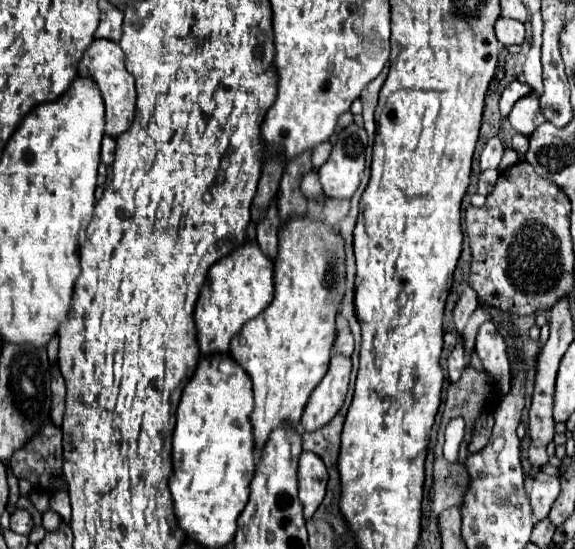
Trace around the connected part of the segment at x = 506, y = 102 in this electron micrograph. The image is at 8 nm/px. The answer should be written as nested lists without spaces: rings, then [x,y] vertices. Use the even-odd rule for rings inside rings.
[[[512,81],[512,83],[504,89],[504,93],[502,93],[502,97],[500,97],[500,113],[502,113],[502,117],[510,115],[514,103],[516,103],[518,99],[522,99],[524,95],[528,95],[530,91],[532,91],[532,89],[530,89],[528,85],[524,85],[524,83],[520,83],[520,81]]]

